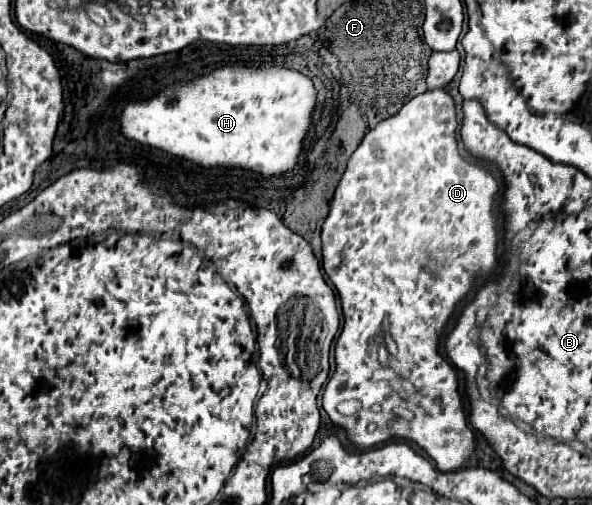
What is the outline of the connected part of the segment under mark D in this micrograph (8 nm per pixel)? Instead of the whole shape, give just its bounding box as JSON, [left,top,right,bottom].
[322,89,498,471]

